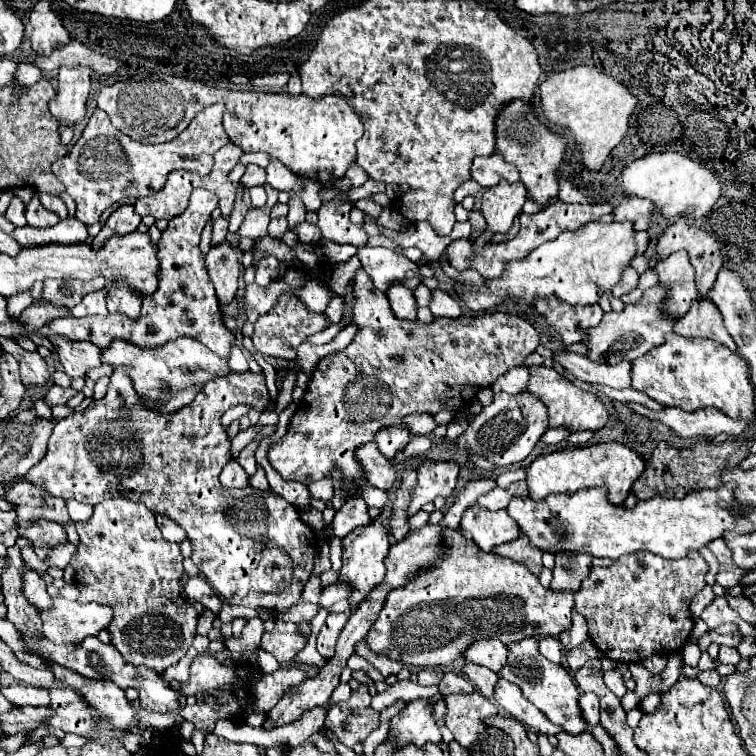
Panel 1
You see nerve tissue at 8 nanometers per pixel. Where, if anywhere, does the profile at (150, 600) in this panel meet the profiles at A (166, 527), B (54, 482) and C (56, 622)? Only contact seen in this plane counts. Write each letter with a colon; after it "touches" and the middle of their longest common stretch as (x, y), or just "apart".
A: touches (162, 533)
B: touches (130, 500)
C: touches (100, 604)

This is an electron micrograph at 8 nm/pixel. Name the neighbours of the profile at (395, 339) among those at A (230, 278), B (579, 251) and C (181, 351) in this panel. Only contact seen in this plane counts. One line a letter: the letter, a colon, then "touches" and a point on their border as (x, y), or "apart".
A: apart
B: touches (479, 311)
C: apart

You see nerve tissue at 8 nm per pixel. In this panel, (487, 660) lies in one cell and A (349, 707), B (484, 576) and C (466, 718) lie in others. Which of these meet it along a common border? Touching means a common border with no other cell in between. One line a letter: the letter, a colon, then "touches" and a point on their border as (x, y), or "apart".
A: apart
B: touches (484, 639)
C: apart

